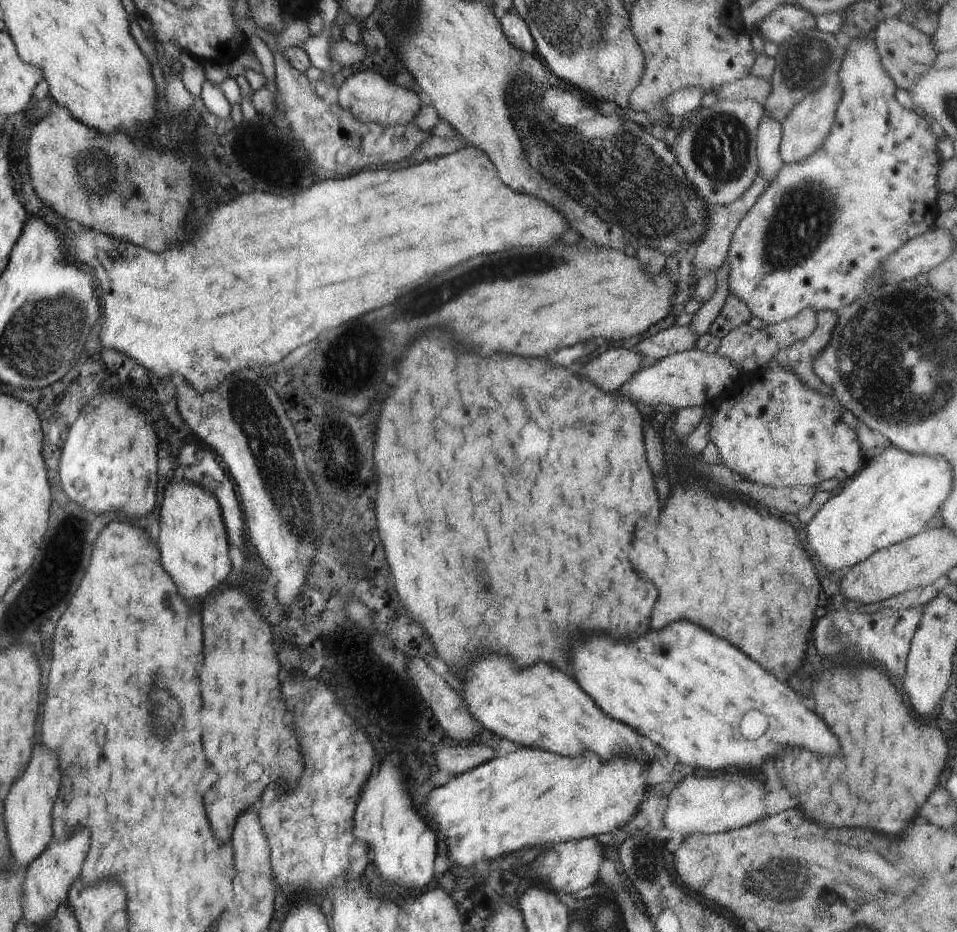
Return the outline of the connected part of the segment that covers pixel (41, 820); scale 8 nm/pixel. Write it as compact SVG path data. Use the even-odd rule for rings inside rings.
M34 747L33 760L22 777L18 778L10 788L9 796L5 801L4 820L8 827L8 838L13 854L13 862L18 867L28 867L53 842L53 811L54 800L58 796L58 760L44 748Z

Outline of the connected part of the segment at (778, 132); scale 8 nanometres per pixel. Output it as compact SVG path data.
M764 112L762 122L758 124L757 139L757 160L758 173L757 176L766 178L768 184L772 184L774 176L780 172L783 161L780 156L780 144L782 136L782 124L778 123L768 114Z

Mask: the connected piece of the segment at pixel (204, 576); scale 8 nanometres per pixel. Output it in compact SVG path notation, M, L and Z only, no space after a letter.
M186 480L166 486L158 538L162 566L166 574L174 580L182 598L194 602L205 601L228 578L232 568L221 509L216 498L210 492L204 492L200 486L194 486Z

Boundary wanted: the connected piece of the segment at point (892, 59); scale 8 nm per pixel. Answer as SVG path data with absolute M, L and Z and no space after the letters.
M889 17L881 21L875 27L873 34L873 40L885 72L888 72L888 76L894 80L898 89L911 92L912 86L918 81L918 78L926 75L933 68L933 63L938 55L933 38L897 17Z

